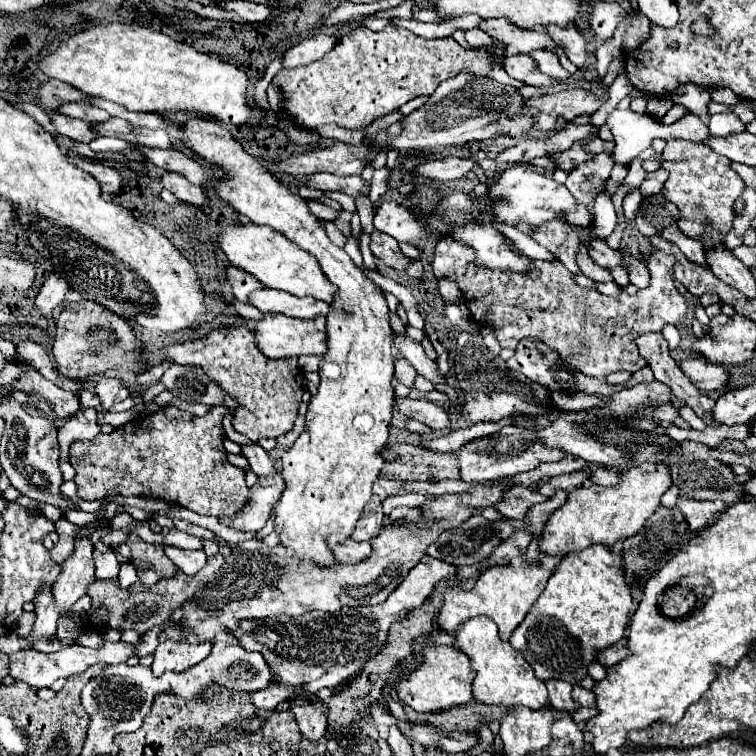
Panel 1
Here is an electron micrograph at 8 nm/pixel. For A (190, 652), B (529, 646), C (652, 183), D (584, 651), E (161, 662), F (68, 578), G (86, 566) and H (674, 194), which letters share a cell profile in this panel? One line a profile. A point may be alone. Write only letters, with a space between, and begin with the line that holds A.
A E
B D
C
F G
H

